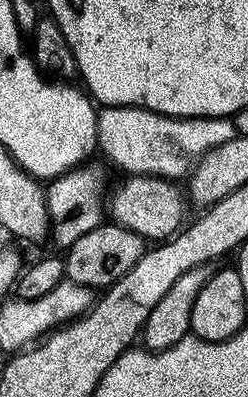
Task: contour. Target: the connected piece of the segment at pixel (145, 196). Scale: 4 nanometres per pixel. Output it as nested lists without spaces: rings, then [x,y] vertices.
[[[138,175],[128,176],[115,189],[115,194],[109,197],[109,217],[114,224],[125,227],[137,235],[141,235],[148,242],[162,243],[175,236],[180,229],[184,228],[183,216],[187,213],[189,197],[182,184],[166,177],[141,177]]]

